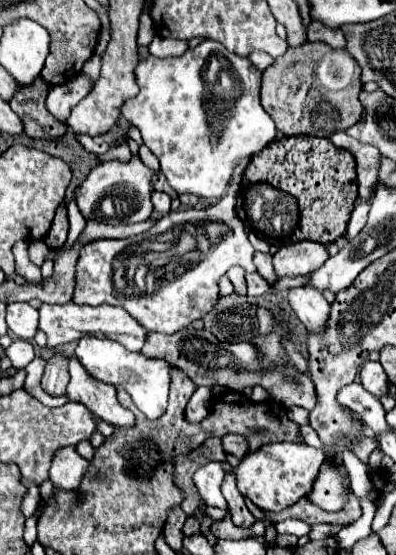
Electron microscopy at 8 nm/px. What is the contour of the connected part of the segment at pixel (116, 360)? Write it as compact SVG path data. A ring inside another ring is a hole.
M98 337L80 339L76 347L76 357L94 379L110 385L122 385L130 393L134 405L146 415L146 419L154 421L166 411L168 385L170 385L170 367L166 361L146 359L144 355L132 353L124 345L118 345L116 341L98 339Z

